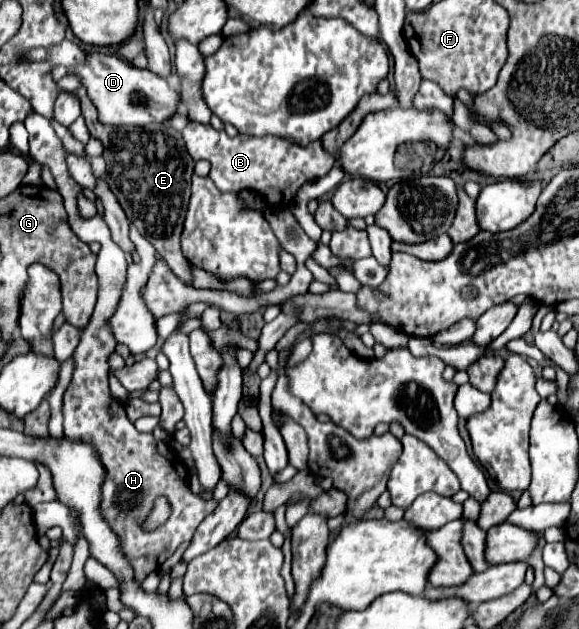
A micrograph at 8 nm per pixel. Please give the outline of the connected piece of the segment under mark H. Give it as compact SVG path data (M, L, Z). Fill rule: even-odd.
M30 113L24 121L28 133L30 133L30 157L36 163L48 165L50 173L54 175L54 181L58 185L58 193L64 199L64 207L68 213L70 229L84 241L102 243L102 249L98 253L96 273L102 281L102 289L98 293L98 305L92 315L92 323L84 329L82 339L72 355L74 359L74 373L72 381L64 393L64 435L70 441L86 441L94 447L102 467L106 469L106 481L102 483L102 503L100 511L106 523L112 527L112 531L122 541L122 553L130 561L134 579L142 583L150 573L158 571L160 563L166 561L166 557L174 555L174 551L184 543L190 541L194 535L194 529L202 523L206 513L212 513L218 507L216 499L202 499L200 495L192 493L190 481L188 481L188 469L174 447L170 447L164 441L158 441L152 433L140 433L126 417L124 405L112 397L108 389L108 357L116 349L114 337L110 337L110 329L106 329L106 317L114 313L114 305L118 305L118 297L124 287L126 277L126 255L124 251L114 245L110 237L110 229L104 223L100 215L94 217L82 217L76 205L76 197L80 193L80 185L70 177L66 167L66 147L58 139L56 131L52 129L50 121L42 117L40 113ZM158 497L166 497L172 513L164 525L160 525L154 531L146 531L142 523L154 509L154 501Z

